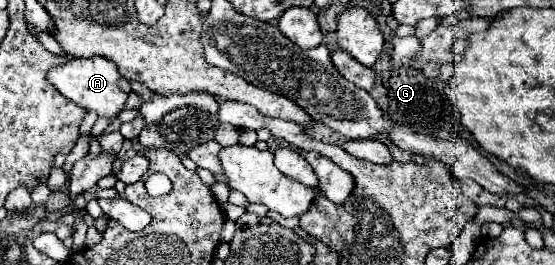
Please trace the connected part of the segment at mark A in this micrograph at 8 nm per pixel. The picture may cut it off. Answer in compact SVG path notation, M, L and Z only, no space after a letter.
M72 58L70 62L52 68L48 72L48 80L50 84L56 86L56 90L66 96L68 100L72 100L74 104L78 104L84 110L94 110L100 118L116 118L126 104L126 98L130 94L130 82L118 72L116 64L110 64L110 60L106 58L86 58L86 60L78 60Z

